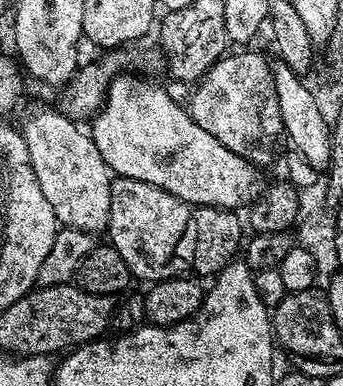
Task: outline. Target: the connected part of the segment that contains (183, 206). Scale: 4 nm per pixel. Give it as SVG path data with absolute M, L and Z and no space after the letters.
M118 178L111 183L109 243L124 258L131 277L145 282L172 280L189 273L191 261L177 260L174 255L192 228L192 208L180 198L148 182Z

